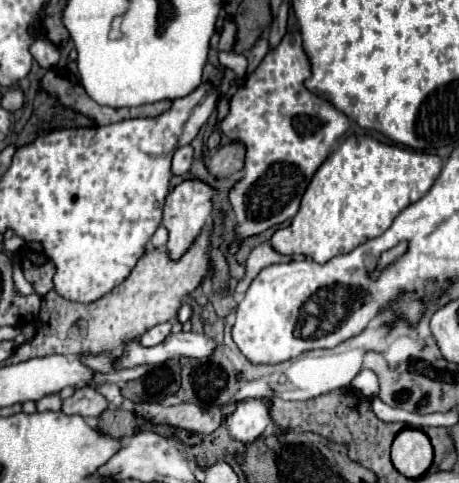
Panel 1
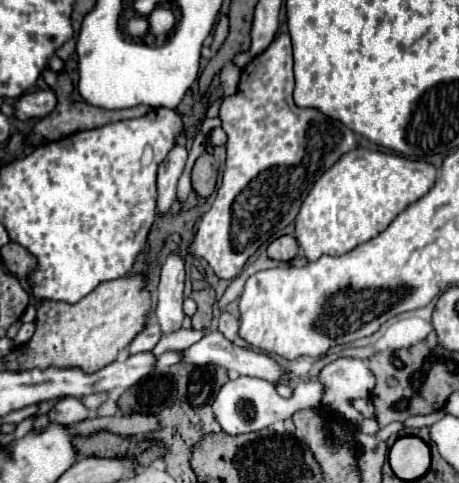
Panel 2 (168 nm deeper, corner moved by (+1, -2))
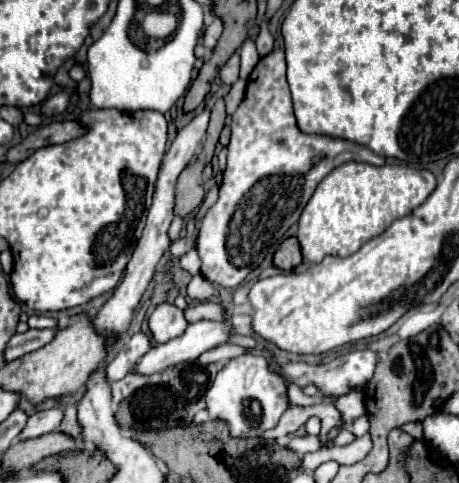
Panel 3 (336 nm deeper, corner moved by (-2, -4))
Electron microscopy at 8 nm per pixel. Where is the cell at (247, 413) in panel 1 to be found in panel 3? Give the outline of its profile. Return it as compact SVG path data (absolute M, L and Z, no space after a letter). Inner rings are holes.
M243 354L233 358L215 378L205 394L207 412L211 420L223 420L229 426L233 438L261 436L265 430L275 428L281 414L287 410L287 388L281 376L267 368L267 362L259 356Z

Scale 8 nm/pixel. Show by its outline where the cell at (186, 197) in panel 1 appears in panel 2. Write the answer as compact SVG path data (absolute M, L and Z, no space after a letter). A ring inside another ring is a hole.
M172 252L162 266L160 284L158 284L158 300L154 314L164 334L172 334L182 328L184 312L182 312L182 290L184 290L184 262L180 252Z

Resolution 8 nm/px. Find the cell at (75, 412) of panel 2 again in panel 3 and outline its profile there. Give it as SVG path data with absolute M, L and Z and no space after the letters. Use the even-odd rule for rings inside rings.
M51 408L51 410L39 410L39 412L35 412L27 420L25 430L21 432L21 440L37 438L37 436L43 436L43 434L55 432L61 426L63 418L65 418L65 410L63 408Z

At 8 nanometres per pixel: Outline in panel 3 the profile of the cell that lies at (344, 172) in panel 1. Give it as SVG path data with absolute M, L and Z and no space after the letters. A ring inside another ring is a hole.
M345 162L319 182L298 220L297 235L281 242L273 256L273 264L281 270L293 270L303 258L309 262L321 262L327 254L341 258L349 256L357 252L361 244L379 236L391 222L407 216L413 208L423 204L433 190L435 176L429 170L415 170L401 164L373 166Z

